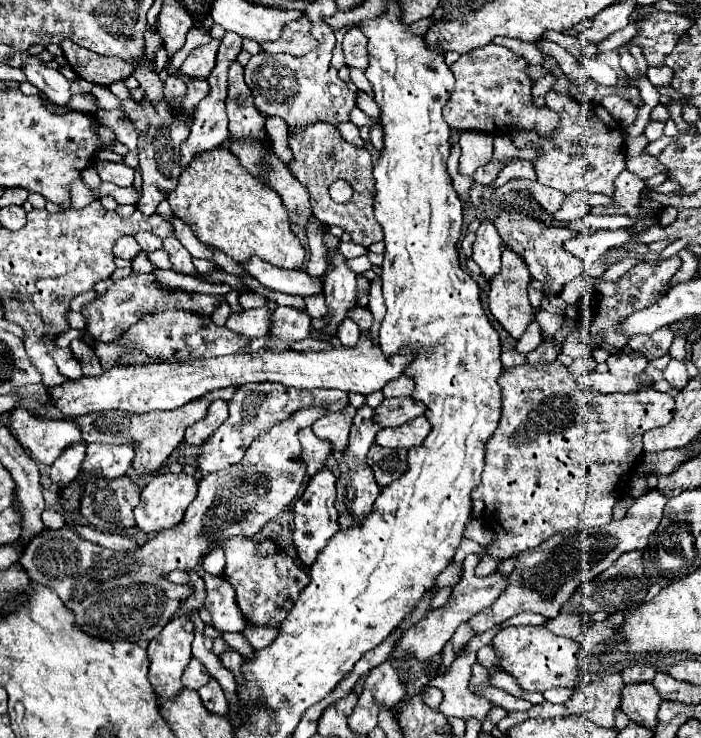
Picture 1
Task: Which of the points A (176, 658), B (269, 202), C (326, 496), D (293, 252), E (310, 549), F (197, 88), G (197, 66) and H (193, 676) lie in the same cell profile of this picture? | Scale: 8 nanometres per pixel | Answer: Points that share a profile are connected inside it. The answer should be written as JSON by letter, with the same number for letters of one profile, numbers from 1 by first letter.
{"A":1,"B":2,"C":3,"D":2,"E":3,"F":4,"G":5,"H":6}

